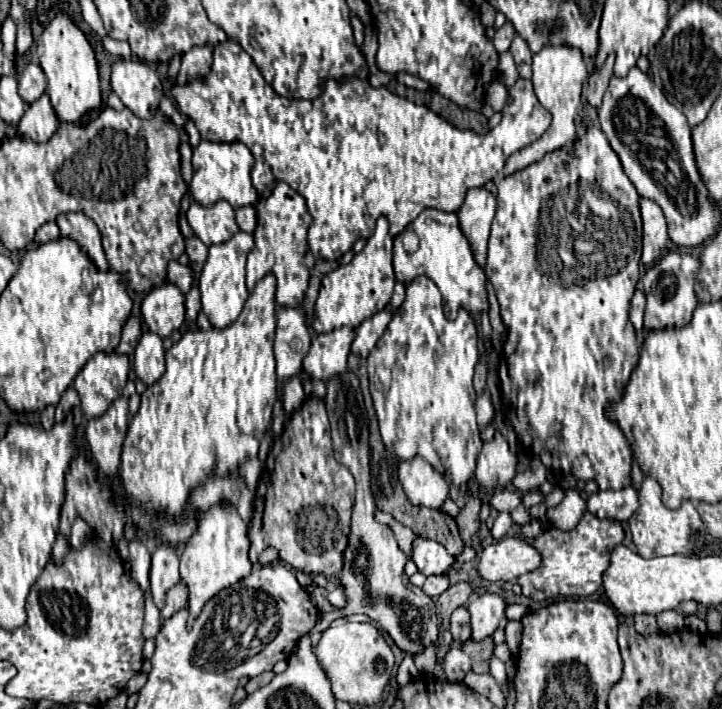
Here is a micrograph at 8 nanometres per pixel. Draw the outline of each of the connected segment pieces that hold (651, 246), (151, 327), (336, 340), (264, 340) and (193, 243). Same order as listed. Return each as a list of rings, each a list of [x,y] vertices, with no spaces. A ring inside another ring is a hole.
[[[640,199],[640,213],[644,223],[644,235],[642,235],[642,263],[652,265],[662,257],[662,251],[668,245],[668,233],[666,233],[666,219],[662,209],[650,201]]]
[[[164,283],[144,297],[140,311],[148,331],[168,337],[184,323],[184,295],[176,285]]]
[[[348,327],[316,335],[312,339],[308,355],[304,357],[302,371],[310,379],[320,379],[320,381],[328,381],[344,373],[352,341],[354,341],[354,331]]]
[[[270,273],[270,275],[266,275],[254,287],[254,291],[250,293],[250,297],[248,297],[248,301],[246,301],[240,317],[232,325],[228,325],[224,329],[212,327],[210,331],[198,331],[198,329],[188,331],[178,343],[174,343],[166,351],[166,371],[164,371],[164,375],[154,385],[150,385],[142,393],[140,409],[138,409],[138,413],[132,417],[132,421],[128,425],[128,435],[126,435],[126,441],[124,441],[124,447],[122,447],[122,461],[120,461],[120,481],[122,481],[122,487],[144,509],[154,511],[158,515],[166,515],[166,517],[178,517],[184,511],[184,505],[186,505],[192,489],[196,489],[198,485],[202,485],[208,477],[214,477],[214,475],[226,477],[228,473],[236,471],[240,467],[240,463],[244,463],[250,455],[256,455],[258,453],[260,439],[264,437],[264,433],[268,431],[268,427],[272,423],[272,407],[276,403],[276,383],[278,383],[276,381],[276,367],[274,367],[274,351],[272,351],[274,331],[276,331],[274,291],[276,291],[276,281],[274,281],[274,277]]]
[[[186,237],[184,239],[184,245],[186,245],[186,253],[188,257],[192,259],[194,263],[194,271],[196,271],[196,277],[200,275],[200,269],[206,261],[206,253],[208,253],[208,247],[198,239],[198,237]]]

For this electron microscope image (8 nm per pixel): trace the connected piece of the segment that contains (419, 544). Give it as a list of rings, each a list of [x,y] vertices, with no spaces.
[[[416,537],[412,561],[416,563],[420,573],[430,577],[430,575],[446,575],[450,565],[454,563],[454,557],[440,543]]]

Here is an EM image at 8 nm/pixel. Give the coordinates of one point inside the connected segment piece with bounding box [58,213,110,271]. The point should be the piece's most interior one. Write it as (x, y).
(77, 225)

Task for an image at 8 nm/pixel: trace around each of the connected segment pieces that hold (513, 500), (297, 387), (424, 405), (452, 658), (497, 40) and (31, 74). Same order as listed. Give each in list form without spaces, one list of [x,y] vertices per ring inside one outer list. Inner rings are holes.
[[[506,487],[506,489],[496,489],[492,495],[490,495],[490,505],[496,507],[498,511],[514,511],[518,505],[520,505],[520,493]]]
[[[297,375],[289,378],[282,389],[282,405],[286,414],[294,413],[305,398],[300,378]]]
[[[416,277],[406,287],[404,303],[394,313],[384,335],[368,355],[370,393],[386,449],[406,461],[414,459],[416,455],[422,455],[436,471],[446,477],[450,485],[456,487],[466,485],[472,479],[476,457],[482,449],[474,411],[476,393],[472,387],[472,375],[478,357],[478,331],[472,315],[466,309],[458,309],[454,321],[446,319],[442,311],[440,291],[428,277]]]
[[[450,647],[444,657],[444,671],[448,675],[448,681],[460,683],[470,671],[470,657],[460,647]]]
[[[506,21],[498,31],[496,31],[496,35],[494,35],[494,47],[496,47],[496,51],[498,53],[504,53],[504,51],[508,51],[508,47],[510,47],[510,41],[514,39],[514,25],[510,23],[510,21]]]
[[[30,63],[18,75],[18,93],[26,103],[36,101],[46,91],[46,75],[38,63]]]

